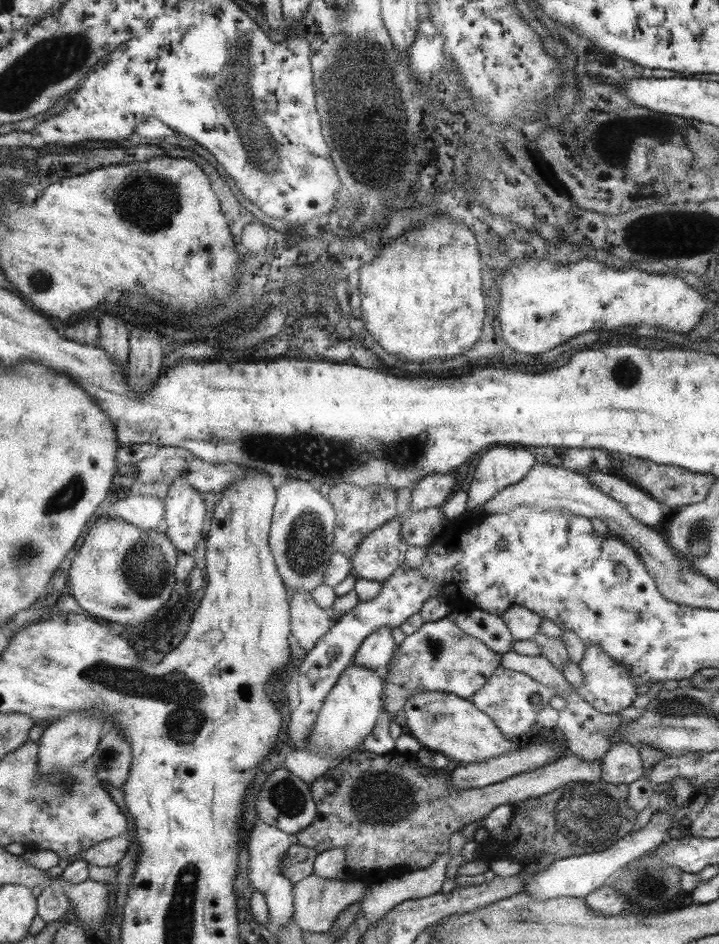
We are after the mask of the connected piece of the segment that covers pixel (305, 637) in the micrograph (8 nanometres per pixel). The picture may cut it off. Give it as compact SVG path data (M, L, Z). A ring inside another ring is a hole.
M293 592L291 631L294 643L304 650L312 650L334 623L329 610L316 604L308 592Z

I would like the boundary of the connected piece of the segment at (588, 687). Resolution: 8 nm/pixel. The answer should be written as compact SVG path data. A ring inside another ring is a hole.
M587 646L585 647L584 658L578 666L584 678L581 685L572 685L573 691L588 701L590 706L600 712L614 715L615 712L623 711L632 705L637 696L635 677L626 666L616 664L616 660L612 660L607 652L604 652L600 647Z

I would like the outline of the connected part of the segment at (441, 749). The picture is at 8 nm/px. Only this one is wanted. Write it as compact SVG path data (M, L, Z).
M416 691L403 704L406 716L405 731L420 742L421 746L447 756L459 765L487 762L512 751L521 751L517 740L508 739L502 729L483 710L476 708L469 699L449 692Z

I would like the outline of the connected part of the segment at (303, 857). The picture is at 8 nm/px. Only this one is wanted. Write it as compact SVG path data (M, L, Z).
M292 844L283 857L282 874L289 878L292 884L307 879L315 870L315 860L318 855L317 850Z

